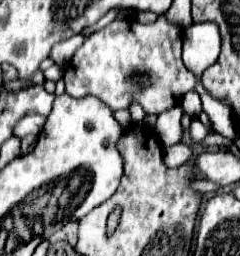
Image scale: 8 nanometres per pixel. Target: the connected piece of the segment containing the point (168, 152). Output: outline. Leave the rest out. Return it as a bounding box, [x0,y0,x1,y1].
[165,143,193,167]

